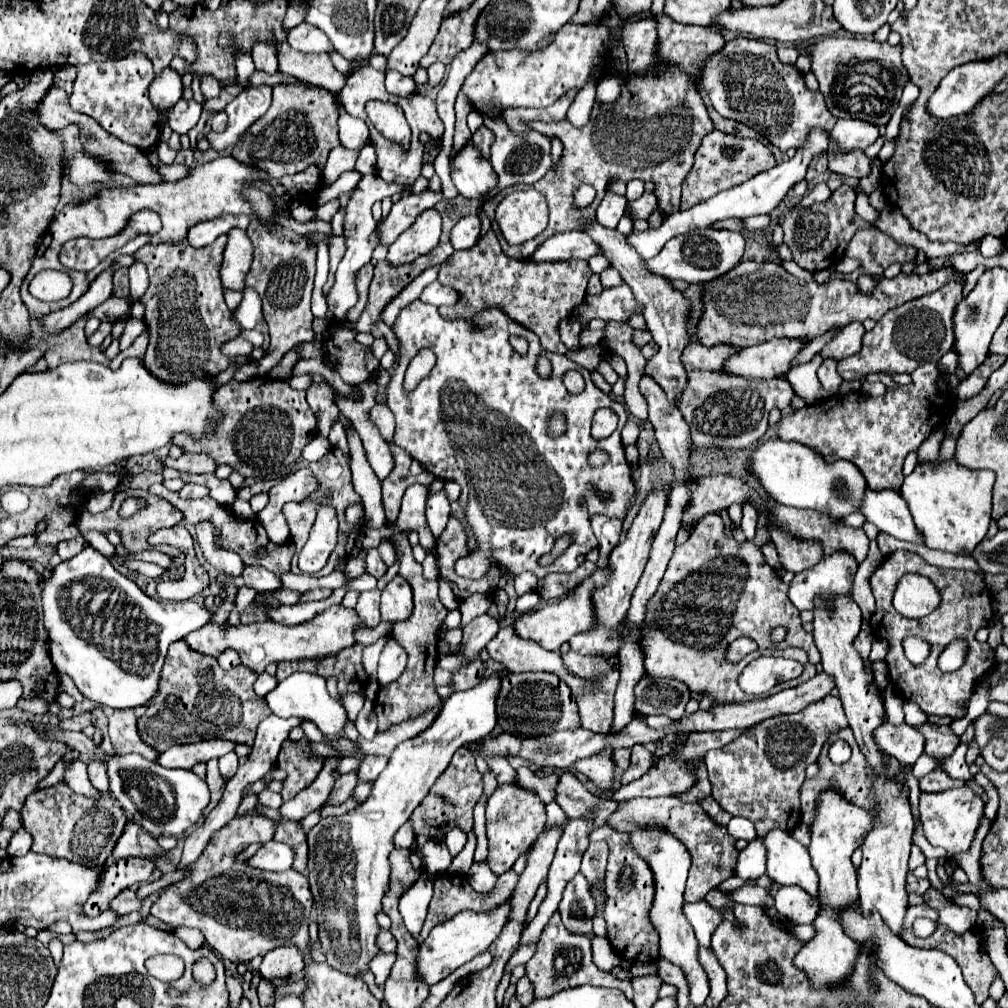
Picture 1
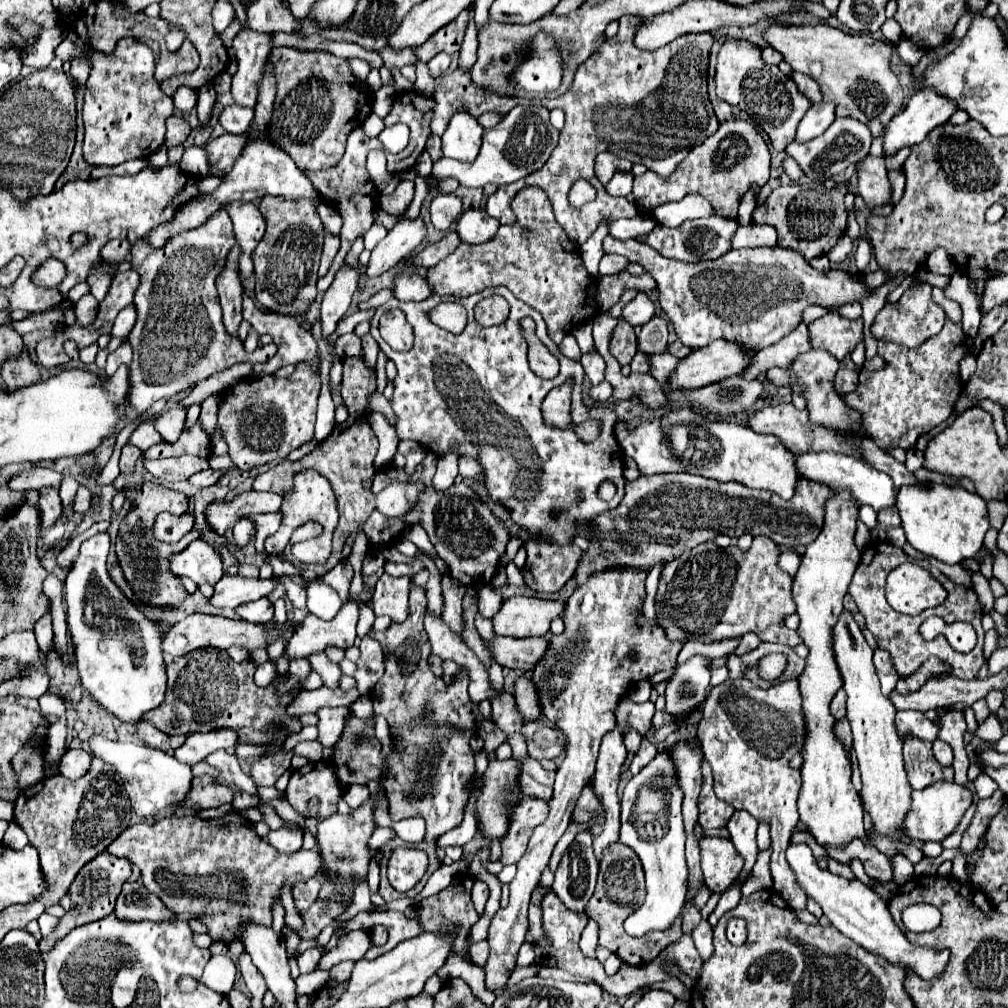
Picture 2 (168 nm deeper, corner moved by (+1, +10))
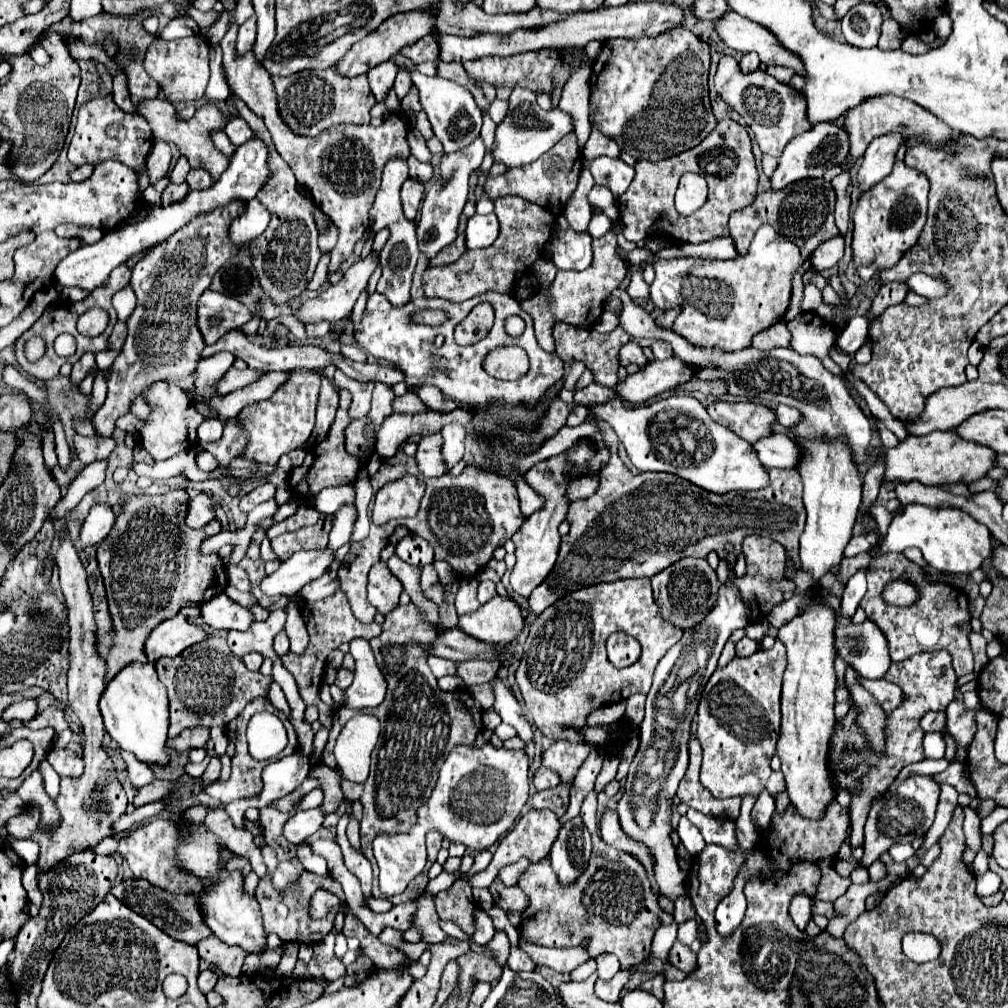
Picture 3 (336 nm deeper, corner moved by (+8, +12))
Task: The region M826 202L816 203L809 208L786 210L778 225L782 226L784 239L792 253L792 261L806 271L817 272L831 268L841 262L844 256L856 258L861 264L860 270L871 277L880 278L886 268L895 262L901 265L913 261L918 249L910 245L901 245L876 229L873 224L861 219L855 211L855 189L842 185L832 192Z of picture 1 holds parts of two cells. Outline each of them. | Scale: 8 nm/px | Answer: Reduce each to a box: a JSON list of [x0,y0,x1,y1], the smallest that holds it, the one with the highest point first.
[[778,185,875,273],[844,228,918,278]]

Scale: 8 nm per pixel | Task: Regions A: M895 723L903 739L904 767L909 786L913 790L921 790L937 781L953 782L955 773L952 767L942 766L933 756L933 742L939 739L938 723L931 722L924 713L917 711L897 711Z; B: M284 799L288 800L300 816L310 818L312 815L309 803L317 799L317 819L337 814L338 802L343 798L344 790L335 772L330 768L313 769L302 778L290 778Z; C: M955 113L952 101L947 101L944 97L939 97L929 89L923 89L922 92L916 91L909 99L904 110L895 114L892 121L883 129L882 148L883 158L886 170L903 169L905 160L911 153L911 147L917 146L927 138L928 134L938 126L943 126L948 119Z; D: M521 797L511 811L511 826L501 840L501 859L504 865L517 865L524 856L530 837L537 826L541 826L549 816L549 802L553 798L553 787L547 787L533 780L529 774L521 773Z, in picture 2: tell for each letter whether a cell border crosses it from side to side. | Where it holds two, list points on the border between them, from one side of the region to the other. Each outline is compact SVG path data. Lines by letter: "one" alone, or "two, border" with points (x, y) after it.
A: two, border (903, 739), (911, 732), (921, 739), (932, 742)
B: one
C: two, border (910, 147), (905, 145), (892, 155), (887, 155), (882, 159)
D: two, border (521, 795), (537, 797), (548, 803)

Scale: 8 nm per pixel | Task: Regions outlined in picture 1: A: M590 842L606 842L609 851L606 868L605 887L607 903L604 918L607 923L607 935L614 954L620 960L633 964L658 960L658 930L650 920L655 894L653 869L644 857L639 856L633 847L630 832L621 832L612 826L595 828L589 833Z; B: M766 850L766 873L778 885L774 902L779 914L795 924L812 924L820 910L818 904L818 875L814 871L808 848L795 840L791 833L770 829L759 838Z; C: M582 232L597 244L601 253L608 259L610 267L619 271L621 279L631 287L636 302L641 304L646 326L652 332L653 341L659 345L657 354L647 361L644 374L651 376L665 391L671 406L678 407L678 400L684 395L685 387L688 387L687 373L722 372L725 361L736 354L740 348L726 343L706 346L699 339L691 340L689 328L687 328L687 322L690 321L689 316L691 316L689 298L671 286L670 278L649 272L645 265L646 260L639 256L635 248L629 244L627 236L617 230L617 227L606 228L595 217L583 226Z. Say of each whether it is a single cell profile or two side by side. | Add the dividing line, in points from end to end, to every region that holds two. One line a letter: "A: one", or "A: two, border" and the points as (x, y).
A: one
B: two, border (779, 886), (798, 884), (816, 898)
C: two, border (691, 340), (681, 355), (684, 368), (688, 372)

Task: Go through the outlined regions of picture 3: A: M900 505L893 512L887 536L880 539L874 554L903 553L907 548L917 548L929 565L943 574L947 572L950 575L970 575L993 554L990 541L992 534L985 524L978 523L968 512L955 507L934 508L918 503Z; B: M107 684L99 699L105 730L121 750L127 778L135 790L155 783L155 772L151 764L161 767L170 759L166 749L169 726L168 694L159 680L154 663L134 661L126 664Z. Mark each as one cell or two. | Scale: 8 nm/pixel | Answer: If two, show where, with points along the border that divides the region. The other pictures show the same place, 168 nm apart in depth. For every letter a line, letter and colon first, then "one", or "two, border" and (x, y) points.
A: one
B: two, border (122, 752), (124, 750), (130, 751), (149, 765)

